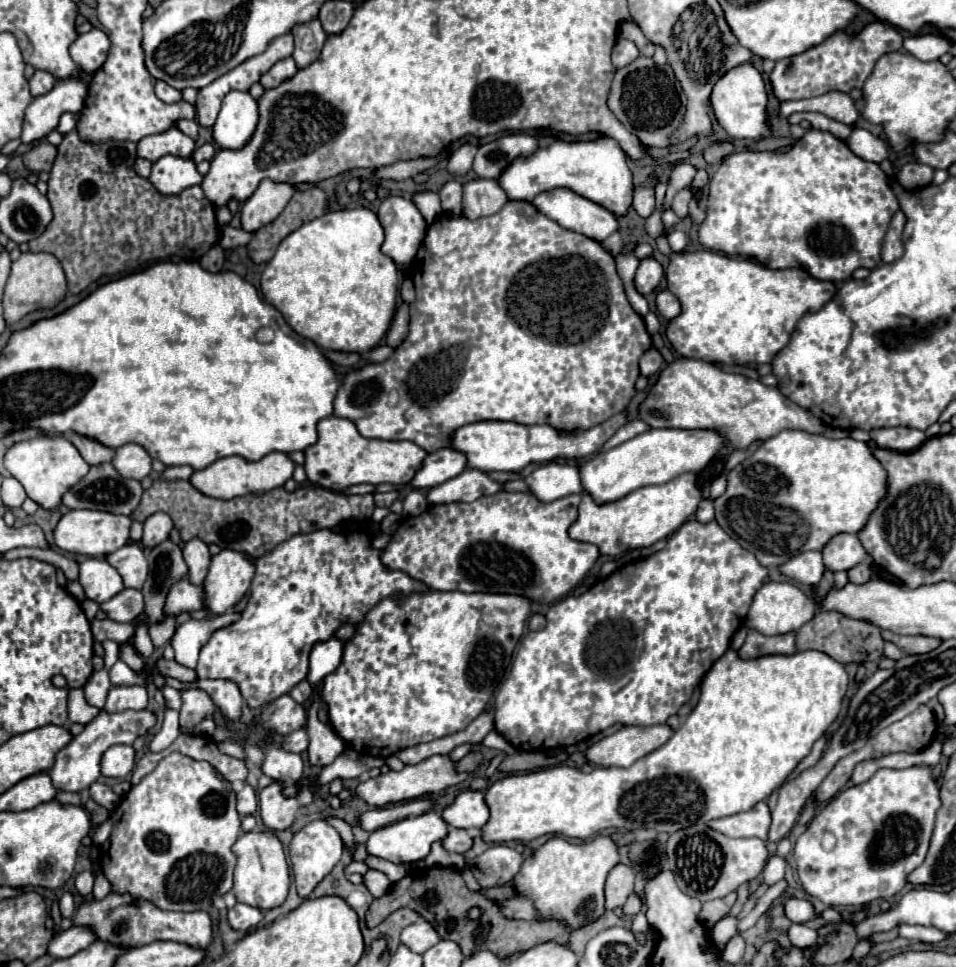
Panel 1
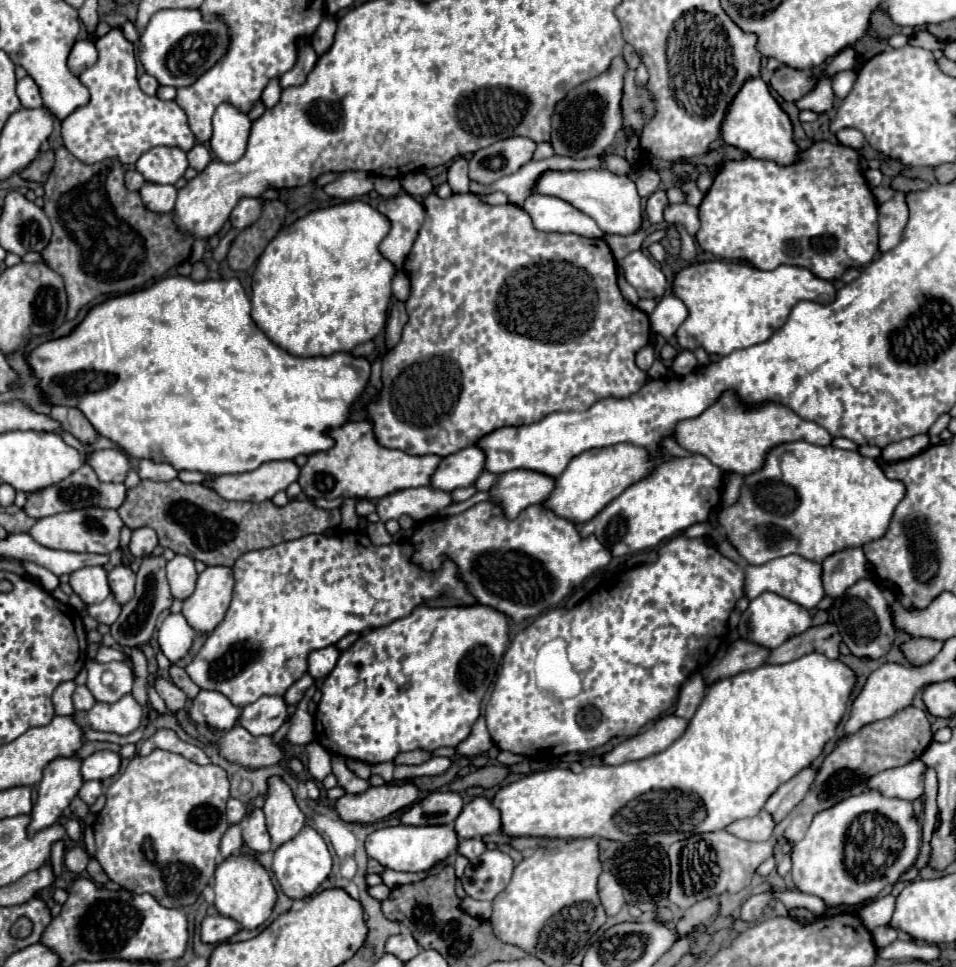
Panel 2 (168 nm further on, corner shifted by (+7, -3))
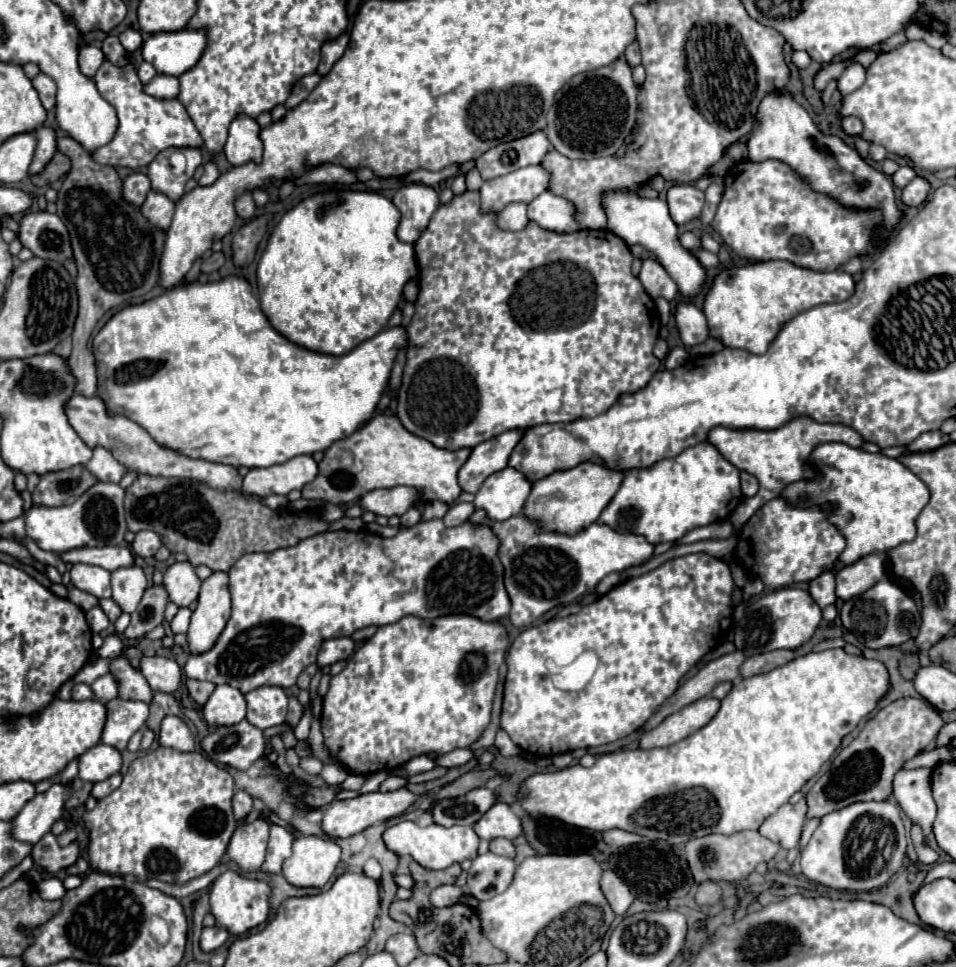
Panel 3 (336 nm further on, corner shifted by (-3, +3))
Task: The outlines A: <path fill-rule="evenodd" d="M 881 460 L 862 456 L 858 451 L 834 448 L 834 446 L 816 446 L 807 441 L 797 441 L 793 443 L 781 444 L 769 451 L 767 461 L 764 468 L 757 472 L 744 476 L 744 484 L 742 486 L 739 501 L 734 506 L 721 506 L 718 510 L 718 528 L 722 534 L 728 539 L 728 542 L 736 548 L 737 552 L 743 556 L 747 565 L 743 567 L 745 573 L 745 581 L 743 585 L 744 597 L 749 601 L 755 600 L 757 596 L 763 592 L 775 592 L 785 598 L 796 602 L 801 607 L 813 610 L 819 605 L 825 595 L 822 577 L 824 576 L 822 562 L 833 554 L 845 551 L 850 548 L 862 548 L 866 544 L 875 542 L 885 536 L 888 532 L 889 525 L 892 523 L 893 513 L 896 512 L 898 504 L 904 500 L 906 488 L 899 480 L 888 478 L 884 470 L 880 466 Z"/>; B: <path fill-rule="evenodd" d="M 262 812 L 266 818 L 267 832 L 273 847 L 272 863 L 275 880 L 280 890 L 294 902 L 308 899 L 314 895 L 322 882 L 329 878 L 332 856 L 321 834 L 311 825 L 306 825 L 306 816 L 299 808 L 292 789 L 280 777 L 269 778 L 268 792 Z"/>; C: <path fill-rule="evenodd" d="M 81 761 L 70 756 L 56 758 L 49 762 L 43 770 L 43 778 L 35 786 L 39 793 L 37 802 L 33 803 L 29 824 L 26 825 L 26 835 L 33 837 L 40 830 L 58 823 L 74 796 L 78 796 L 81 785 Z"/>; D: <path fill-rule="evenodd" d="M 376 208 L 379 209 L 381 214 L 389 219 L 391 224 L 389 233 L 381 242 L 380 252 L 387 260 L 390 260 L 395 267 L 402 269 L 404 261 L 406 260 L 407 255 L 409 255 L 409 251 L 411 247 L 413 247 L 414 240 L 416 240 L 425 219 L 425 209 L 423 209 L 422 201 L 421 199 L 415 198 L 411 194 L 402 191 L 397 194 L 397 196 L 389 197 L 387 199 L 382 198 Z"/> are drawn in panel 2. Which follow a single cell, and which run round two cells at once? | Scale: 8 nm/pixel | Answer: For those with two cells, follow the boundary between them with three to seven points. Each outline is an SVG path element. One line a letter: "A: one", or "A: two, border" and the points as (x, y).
A: two, border (747, 564), (765, 563), (790, 553), (798, 553), (806, 559), (817, 561), (821, 564)
B: two, border (305, 824), (292, 838), (273, 848)
C: one
D: one

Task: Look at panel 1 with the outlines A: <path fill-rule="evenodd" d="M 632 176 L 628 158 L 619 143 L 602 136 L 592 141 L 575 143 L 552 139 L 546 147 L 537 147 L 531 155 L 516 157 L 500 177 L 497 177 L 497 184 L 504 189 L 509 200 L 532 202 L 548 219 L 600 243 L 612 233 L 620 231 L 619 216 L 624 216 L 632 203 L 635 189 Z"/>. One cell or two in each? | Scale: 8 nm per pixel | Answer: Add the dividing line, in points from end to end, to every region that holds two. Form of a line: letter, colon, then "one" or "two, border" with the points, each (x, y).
A: two, border (530, 201), (543, 190), (565, 186), (602, 204), (618, 216)

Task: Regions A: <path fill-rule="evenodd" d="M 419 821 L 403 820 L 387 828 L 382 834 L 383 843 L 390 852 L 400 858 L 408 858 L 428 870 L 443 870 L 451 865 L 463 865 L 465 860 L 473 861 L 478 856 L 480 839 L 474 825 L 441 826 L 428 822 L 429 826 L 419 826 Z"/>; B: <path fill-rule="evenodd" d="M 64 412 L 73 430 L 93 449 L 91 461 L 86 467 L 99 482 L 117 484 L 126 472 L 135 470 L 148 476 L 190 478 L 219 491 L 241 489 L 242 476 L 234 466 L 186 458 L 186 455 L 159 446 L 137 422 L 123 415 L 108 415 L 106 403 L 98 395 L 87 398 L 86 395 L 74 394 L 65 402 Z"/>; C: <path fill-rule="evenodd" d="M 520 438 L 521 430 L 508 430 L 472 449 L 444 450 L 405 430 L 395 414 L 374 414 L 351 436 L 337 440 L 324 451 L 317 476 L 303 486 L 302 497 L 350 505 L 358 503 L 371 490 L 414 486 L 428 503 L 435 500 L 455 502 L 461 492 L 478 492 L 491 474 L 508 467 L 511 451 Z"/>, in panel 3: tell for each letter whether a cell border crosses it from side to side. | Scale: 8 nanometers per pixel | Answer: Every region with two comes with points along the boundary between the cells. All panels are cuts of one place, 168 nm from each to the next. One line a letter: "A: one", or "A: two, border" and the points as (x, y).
A: one
B: two, border (93, 449), (97, 445), (107, 448), (128, 470)
C: two, border (471, 449), (470, 454), (457, 472), (457, 483), (462, 491)

